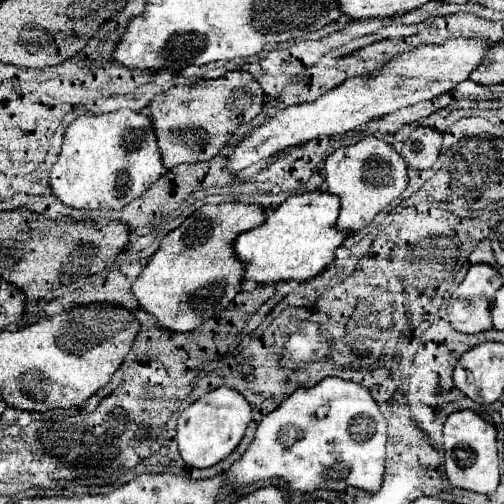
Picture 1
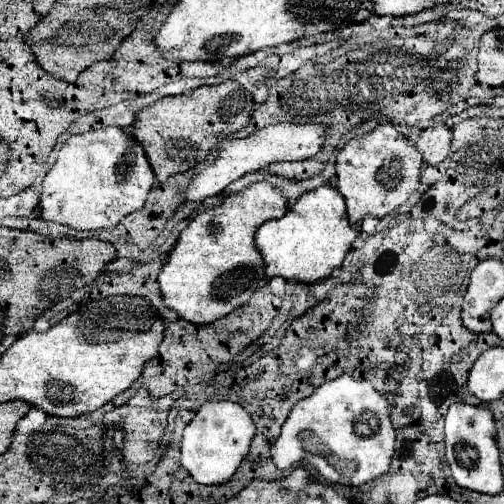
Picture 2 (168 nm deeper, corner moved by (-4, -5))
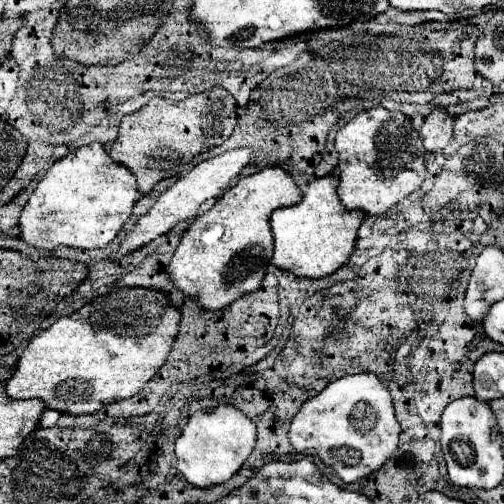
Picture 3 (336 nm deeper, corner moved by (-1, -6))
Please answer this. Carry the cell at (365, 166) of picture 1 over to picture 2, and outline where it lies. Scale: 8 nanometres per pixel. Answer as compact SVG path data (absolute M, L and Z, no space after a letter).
M380 122L372 132L350 140L336 160L336 186L346 200L348 220L358 224L364 216L384 218L394 212L418 188L422 166L422 154L390 122Z

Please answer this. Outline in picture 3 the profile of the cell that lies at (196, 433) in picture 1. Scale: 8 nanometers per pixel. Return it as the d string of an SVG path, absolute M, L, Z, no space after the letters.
M219 405L197 411L189 417L183 433L175 441L177 469L183 477L199 489L207 489L229 481L245 463L255 447L255 423L233 405Z

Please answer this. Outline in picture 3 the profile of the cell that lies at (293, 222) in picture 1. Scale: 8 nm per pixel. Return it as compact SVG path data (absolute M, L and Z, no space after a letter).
M327 175L311 181L297 205L271 213L271 233L275 241L271 265L305 279L319 279L335 273L353 253L363 217L363 211L347 211L341 205L337 197L337 177Z

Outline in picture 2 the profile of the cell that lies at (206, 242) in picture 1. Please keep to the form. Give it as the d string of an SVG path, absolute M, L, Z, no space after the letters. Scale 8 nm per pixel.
M254 182L248 188L226 196L220 206L198 214L184 228L174 250L168 256L168 262L158 274L158 284L166 306L176 310L184 320L198 326L214 322L230 314L234 308L244 306L254 294L254 290L258 290L264 284L264 270L266 270L266 264L262 262L262 254L258 254L258 248L254 246L254 234L262 222L272 218L282 218L288 212L288 208L290 202L282 196L278 186L268 182Z

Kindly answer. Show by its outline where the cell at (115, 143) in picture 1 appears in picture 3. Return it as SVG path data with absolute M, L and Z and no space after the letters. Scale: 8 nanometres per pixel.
M89 143L53 161L23 209L19 237L45 251L53 251L57 245L101 249L123 231L139 197L135 175L113 161L101 143Z

